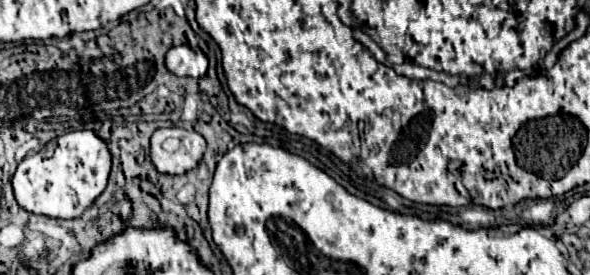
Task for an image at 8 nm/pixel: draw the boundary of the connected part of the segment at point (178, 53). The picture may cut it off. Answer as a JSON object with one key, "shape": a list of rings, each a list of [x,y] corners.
{"shape":[[[189,45],[171,47],[165,55],[167,69],[179,77],[203,77],[209,67],[209,59],[201,49],[191,49]]]}

